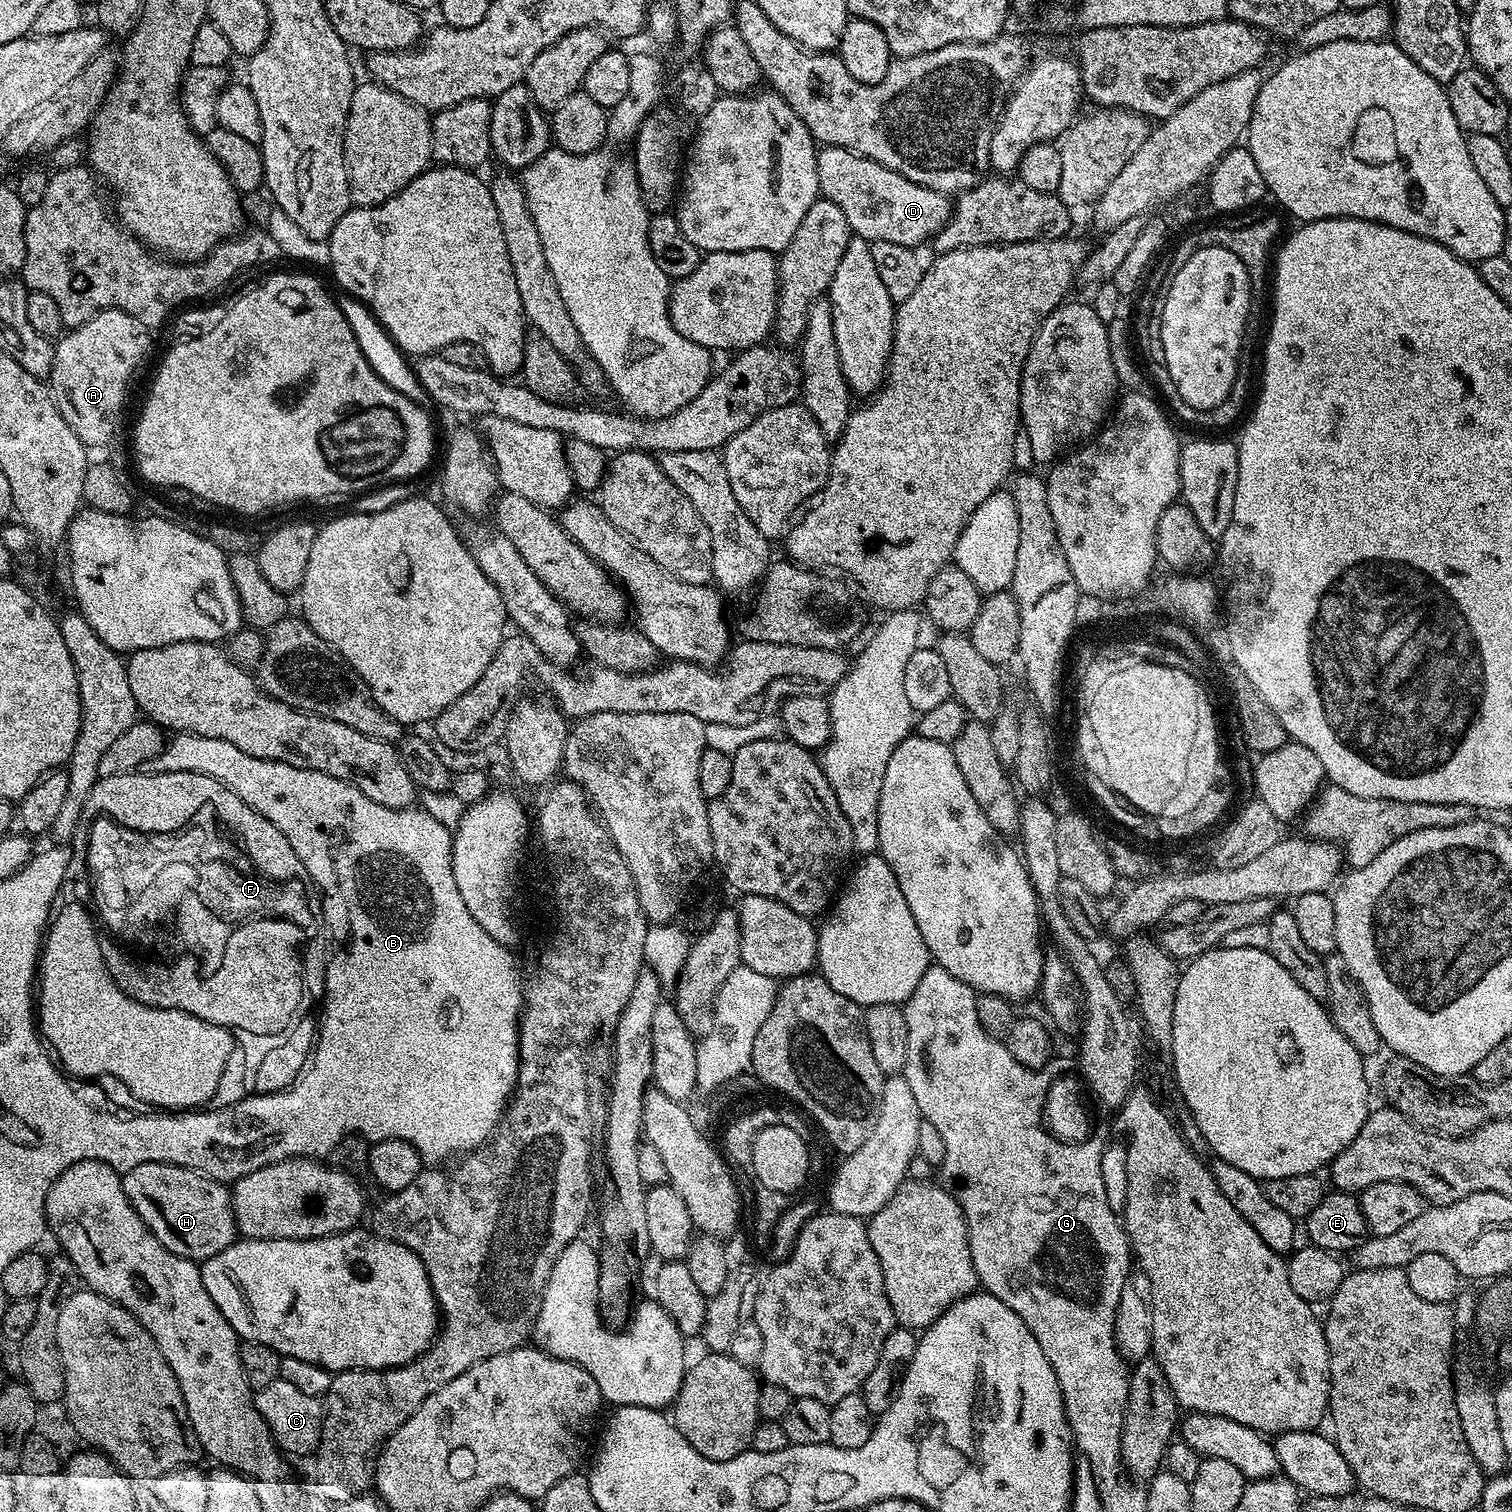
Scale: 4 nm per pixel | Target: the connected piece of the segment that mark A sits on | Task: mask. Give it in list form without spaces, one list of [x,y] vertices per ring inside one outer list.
[[[117,308],[100,312],[90,322],[65,331],[54,344],[54,366],[50,377],[52,397],[56,399],[66,426],[78,434],[89,450],[112,440],[124,416],[124,399],[136,367],[148,352],[150,329],[138,318]]]

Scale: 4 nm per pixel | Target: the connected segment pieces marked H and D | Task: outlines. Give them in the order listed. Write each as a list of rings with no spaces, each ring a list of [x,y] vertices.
[[[153,1160],[142,1162],[142,1166],[134,1166],[134,1170],[123,1173],[122,1179],[126,1198],[130,1198],[144,1225],[152,1231],[154,1238],[158,1238],[158,1242],[162,1242],[162,1246],[166,1246],[166,1250],[185,1256],[188,1260],[203,1262],[226,1250],[226,1246],[236,1243],[238,1233],[232,1209],[232,1194],[225,1181],[204,1176],[201,1172],[195,1172],[193,1168]]]
[[[821,147],[816,153],[818,162],[818,186],[820,196],[825,200],[834,202],[834,206],[842,209],[846,214],[846,222],[850,222],[853,233],[861,236],[863,240],[885,240],[898,242],[898,246],[919,249],[920,244],[931,241],[944,227],[952,216],[953,201],[945,193],[930,190],[918,182],[910,182],[910,178],[902,178],[894,170],[882,166],[865,156],[855,156],[845,148]]]

